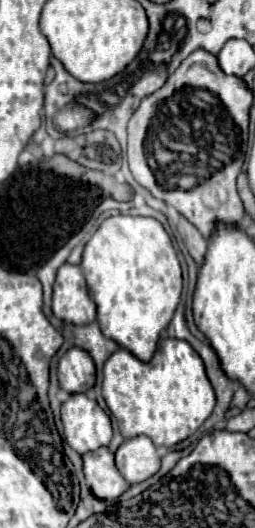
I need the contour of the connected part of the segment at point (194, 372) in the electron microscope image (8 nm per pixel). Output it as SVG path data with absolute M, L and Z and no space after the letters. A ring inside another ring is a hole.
M170 337L158 341L152 363L142 363L126 349L110 355L104 365L102 395L126 439L146 435L156 447L172 447L188 439L214 409L214 389L206 377L202 357L190 343Z

